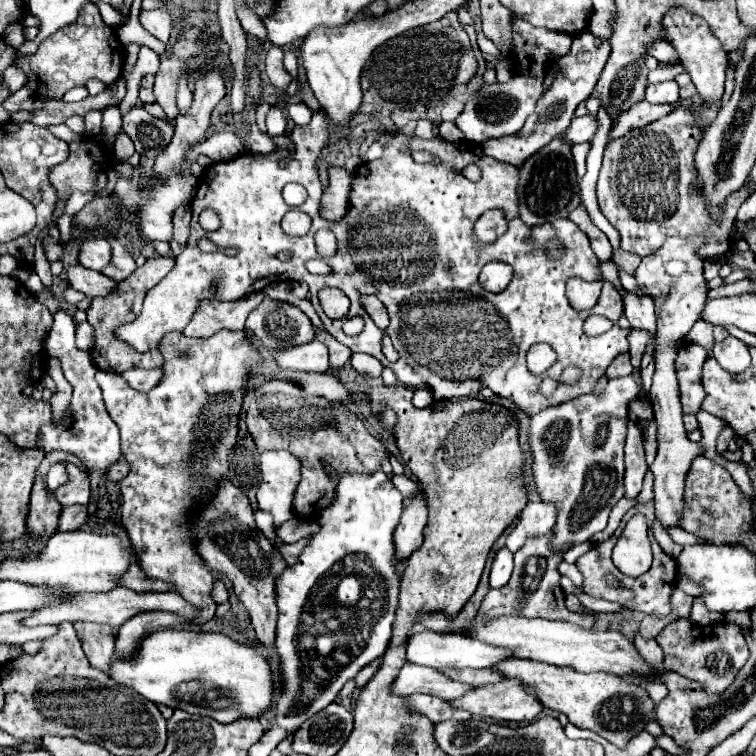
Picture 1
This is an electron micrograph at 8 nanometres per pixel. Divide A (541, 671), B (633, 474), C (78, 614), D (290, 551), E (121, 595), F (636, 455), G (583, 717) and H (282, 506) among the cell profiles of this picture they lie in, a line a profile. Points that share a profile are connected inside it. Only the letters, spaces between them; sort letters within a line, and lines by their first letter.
A G
B F
C E
D
H

